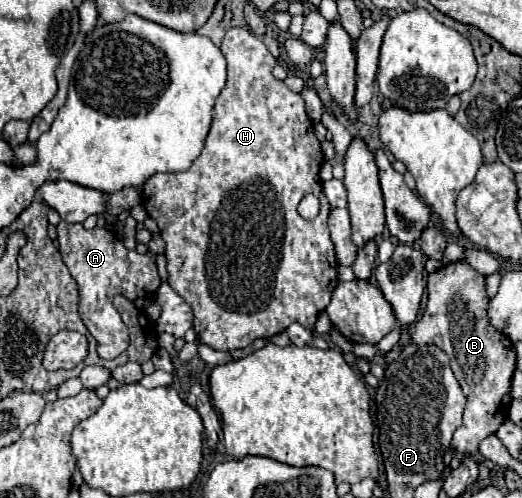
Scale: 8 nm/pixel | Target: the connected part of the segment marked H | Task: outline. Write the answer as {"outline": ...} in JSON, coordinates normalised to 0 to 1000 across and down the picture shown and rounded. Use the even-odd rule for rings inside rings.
{"outline":[[[441,56],[429,72],[421,100],[437,124],[437,161],[433,161],[429,181],[414,197],[410,241],[406,241],[406,257],[398,265],[391,301],[356,345],[341,345],[341,349],[318,345],[318,349],[295,349],[291,357],[284,357],[276,378],[272,378],[272,414],[307,458],[307,474],[318,490],[314,510],[322,522],[322,570],[368,618],[372,667],[375,667],[379,687],[395,691],[410,703],[456,703],[456,699],[471,699],[490,679],[517,679],[533,667],[544,667],[559,647],[571,647],[582,659],[598,663],[609,631],[628,614],[636,582],[648,574],[648,522],[644,522],[640,494],[636,494],[632,466],[628,466],[628,450],[625,450],[632,410],[628,410],[625,394],[617,390],[617,373],[613,373],[613,329],[621,321],[621,309],[617,309],[613,285],[602,273],[602,249],[586,233],[579,193],[563,189],[544,165],[536,165],[521,153],[521,137],[529,133],[529,120],[521,116],[513,96],[502,88],[502,80],[490,76],[479,60]],[[586,390],[602,390],[613,402],[613,430],[602,442],[582,442],[567,422],[567,414],[575,410],[575,402]]]}

